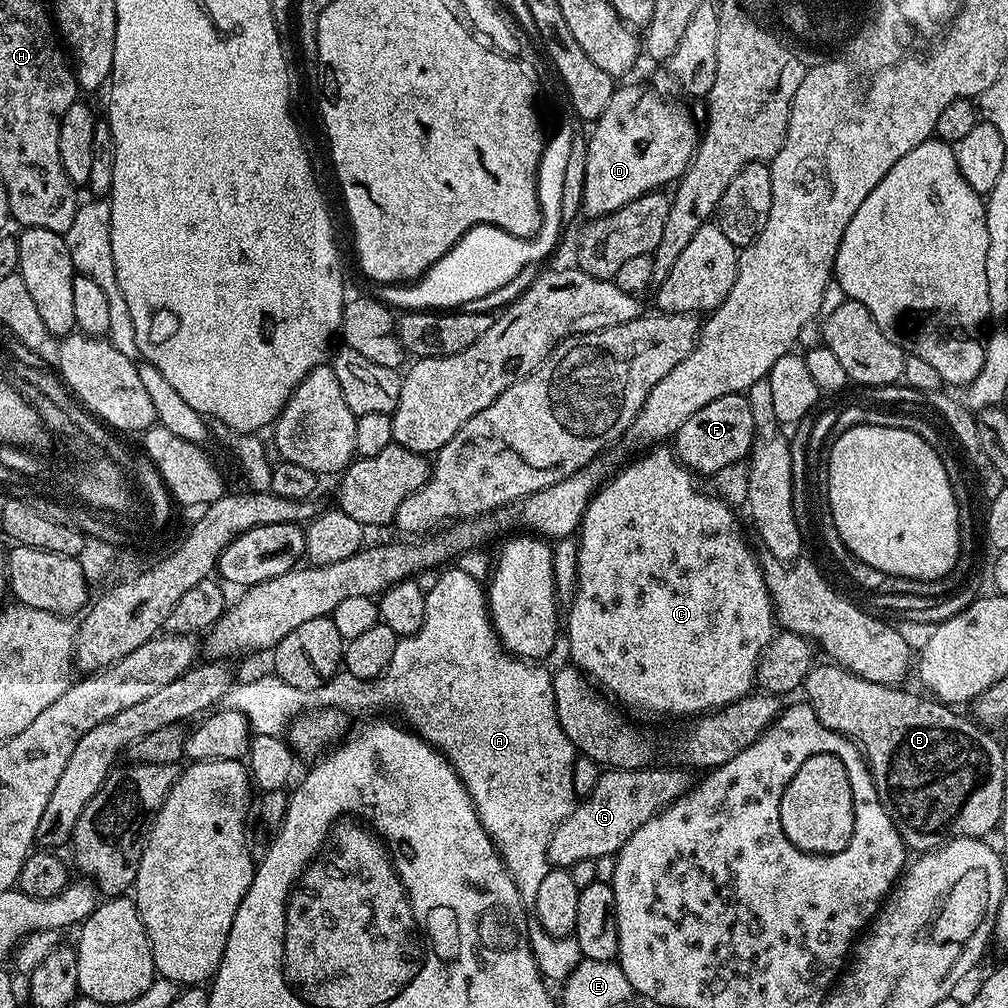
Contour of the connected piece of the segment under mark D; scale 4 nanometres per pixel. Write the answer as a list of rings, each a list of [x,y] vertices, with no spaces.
[[[628,84],[625,88],[617,87],[613,91],[610,102],[606,106],[606,110],[602,110],[602,114],[591,125],[592,133],[588,136],[588,153],[584,156],[584,189],[580,192],[580,204],[584,207],[585,217],[595,218],[597,216],[605,216],[614,210],[618,210],[622,206],[626,206],[630,202],[634,202],[639,196],[645,196],[647,192],[655,192],[663,189],[663,184],[671,185],[673,182],[679,181],[688,169],[688,163],[692,161],[692,155],[696,152],[698,143],[698,124],[688,117],[688,112],[684,108],[679,108],[676,104],[671,104],[668,100],[663,100],[656,92],[651,92],[648,88],[643,88],[640,84]]]

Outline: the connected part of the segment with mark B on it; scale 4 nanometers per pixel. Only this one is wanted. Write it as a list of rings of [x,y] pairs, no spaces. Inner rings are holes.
[[[835,662],[815,663],[806,674],[802,685],[802,692],[805,692],[807,703],[812,705],[814,714],[822,722],[822,726],[826,726],[835,732],[841,732],[843,736],[855,742],[864,759],[868,762],[868,769],[872,775],[872,781],[876,787],[878,798],[882,802],[884,809],[892,815],[896,821],[896,828],[900,831],[900,837],[904,843],[905,849],[911,850],[913,853],[923,854],[938,848],[942,844],[947,844],[949,840],[957,840],[958,838],[984,838],[989,834],[995,833],[1000,823],[1000,815],[1006,806],[1004,800],[1004,752],[1000,749],[1000,744],[991,736],[987,727],[981,726],[975,719],[967,720],[964,716],[959,716],[955,707],[941,704],[935,698],[929,698],[927,695],[919,696],[916,692],[907,692],[907,687],[893,686],[890,684],[879,684],[878,682],[870,682],[861,676],[855,676],[853,672],[846,668],[840,667]]]

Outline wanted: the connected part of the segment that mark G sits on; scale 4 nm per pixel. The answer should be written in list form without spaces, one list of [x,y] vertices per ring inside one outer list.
[[[645,766],[628,771],[605,771],[600,777],[598,786],[594,786],[592,793],[583,797],[576,807],[572,809],[571,814],[560,823],[558,830],[554,830],[548,847],[549,865],[571,869],[574,862],[582,862],[583,860],[596,861],[603,856],[615,856],[620,847],[630,838],[630,834],[634,834],[640,826],[650,822],[652,816],[657,816],[663,808],[668,808],[679,796],[684,795],[693,787],[694,779],[692,780],[690,774],[692,772],[685,770],[683,767],[680,767],[681,769],[652,767]]]

